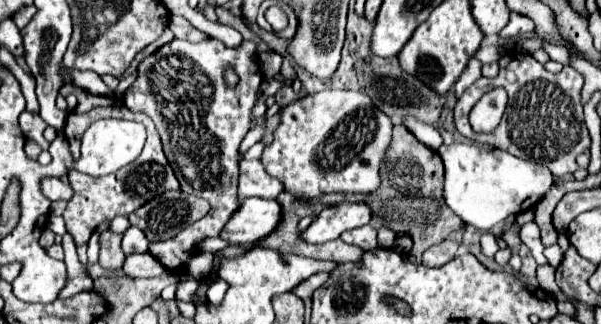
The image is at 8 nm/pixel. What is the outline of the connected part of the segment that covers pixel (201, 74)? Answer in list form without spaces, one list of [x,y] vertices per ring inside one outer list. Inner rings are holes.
[[[174,39],[172,43],[160,47],[156,53],[144,59],[144,63],[138,67],[138,79],[126,91],[126,97],[124,97],[126,107],[132,111],[142,111],[154,121],[162,137],[164,153],[174,169],[176,179],[180,181],[180,189],[186,193],[198,195],[212,205],[210,213],[204,219],[200,219],[196,225],[190,225],[190,229],[180,231],[180,235],[172,239],[150,243],[148,253],[156,257],[168,271],[180,273],[182,269],[186,269],[190,257],[194,257],[200,251],[200,243],[208,237],[218,237],[224,225],[228,223],[230,215],[234,215],[236,209],[240,209],[240,199],[238,199],[238,163],[242,159],[240,143],[250,129],[252,109],[256,107],[256,93],[264,79],[264,75],[260,73],[258,61],[254,57],[256,51],[258,47],[254,41],[242,41],[238,47],[228,49],[218,39],[204,39],[200,43]],[[226,69],[236,69],[236,75],[240,79],[236,87],[226,85],[224,81]]]

